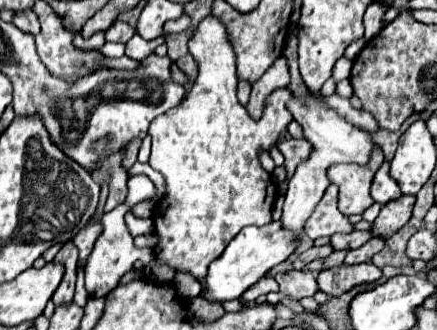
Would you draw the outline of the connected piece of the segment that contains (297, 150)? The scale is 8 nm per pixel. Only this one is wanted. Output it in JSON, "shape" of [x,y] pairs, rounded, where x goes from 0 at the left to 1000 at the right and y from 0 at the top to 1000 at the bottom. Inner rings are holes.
{"shape":[[[666,418],[666,424],[648,424],[648,430],[638,430],[638,436],[634,436],[634,448],[638,448],[638,455],[643,455],[643,467],[652,473],[657,545],[652,545],[652,552],[638,552],[643,588],[652,588],[661,539],[670,533],[670,521],[675,521],[675,509],[680,509],[684,497],[703,491],[703,479],[707,479],[707,473],[712,473],[712,461],[716,461],[716,442],[712,442],[712,430],[707,430],[703,418],[689,418],[689,424]]]}

